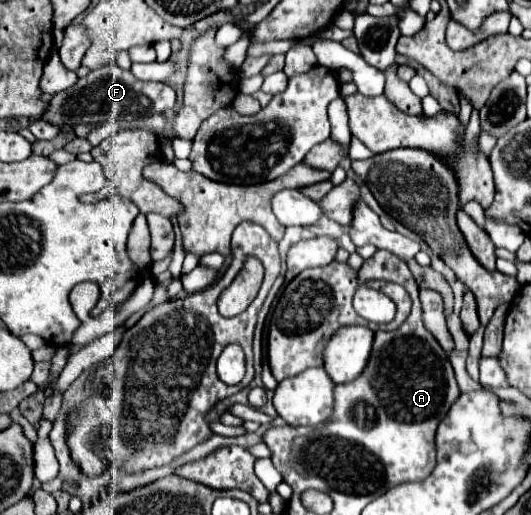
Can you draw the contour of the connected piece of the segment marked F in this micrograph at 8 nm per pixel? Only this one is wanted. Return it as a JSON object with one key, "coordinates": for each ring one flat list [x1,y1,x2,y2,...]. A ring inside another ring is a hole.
{"coordinates":[[106,64,98,70,92,70,88,76,80,78,76,86,68,88,66,92,54,94,48,112,44,114,46,120,64,128,76,124,94,124,112,116,116,120,136,120,142,114,156,114,172,110,176,104,176,92,162,82,142,82,132,76,132,72,120,70,118,64]]}

